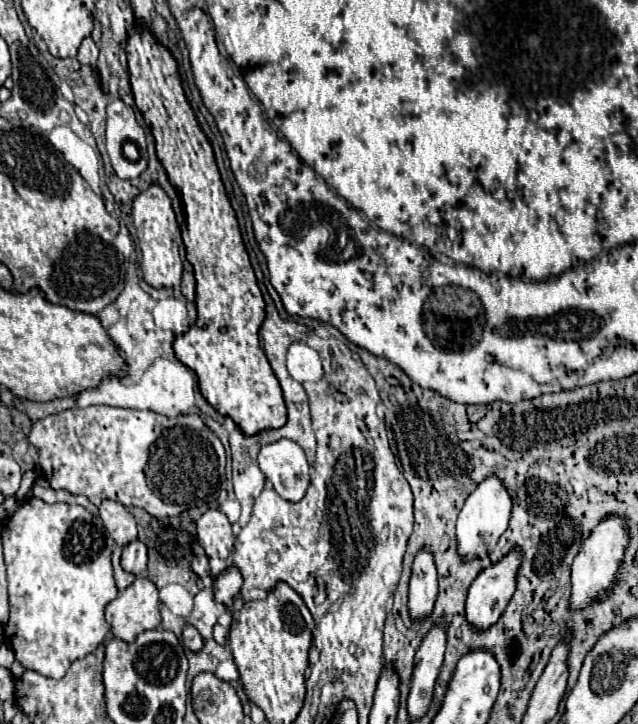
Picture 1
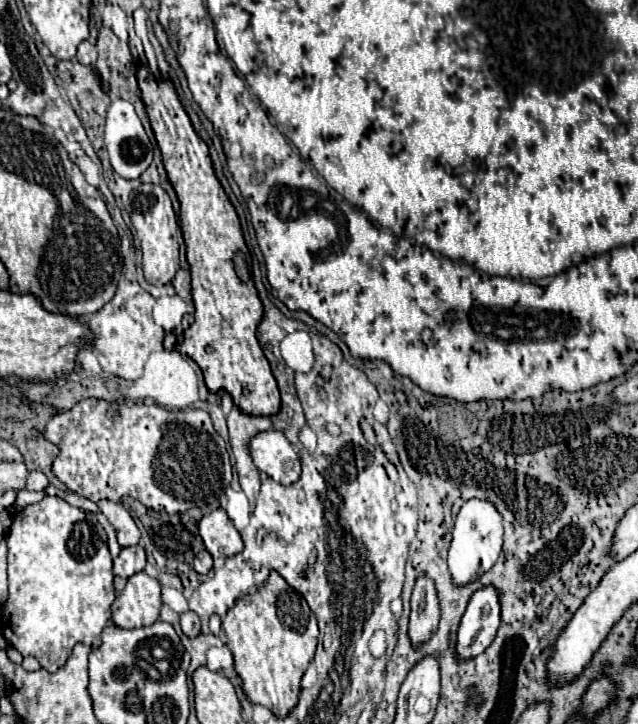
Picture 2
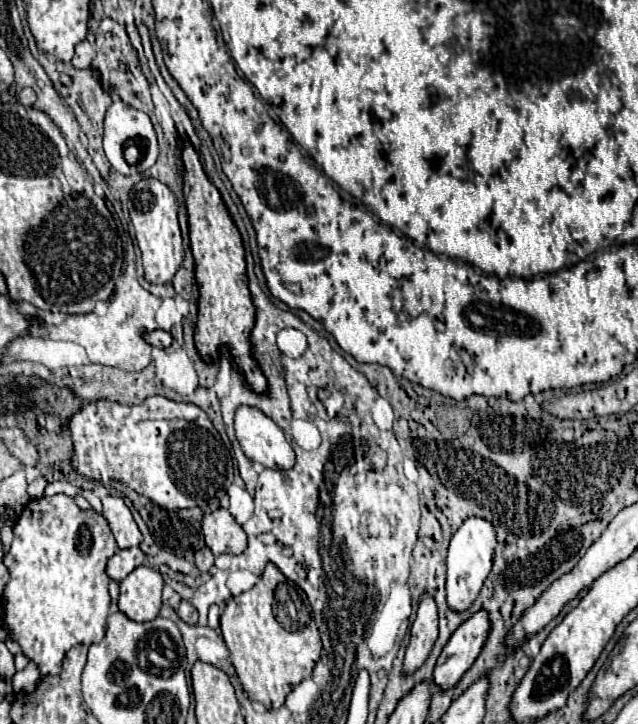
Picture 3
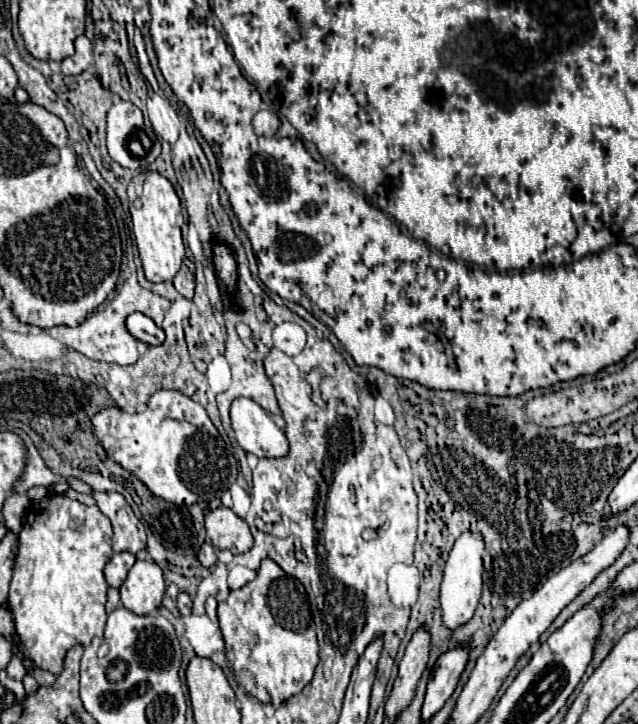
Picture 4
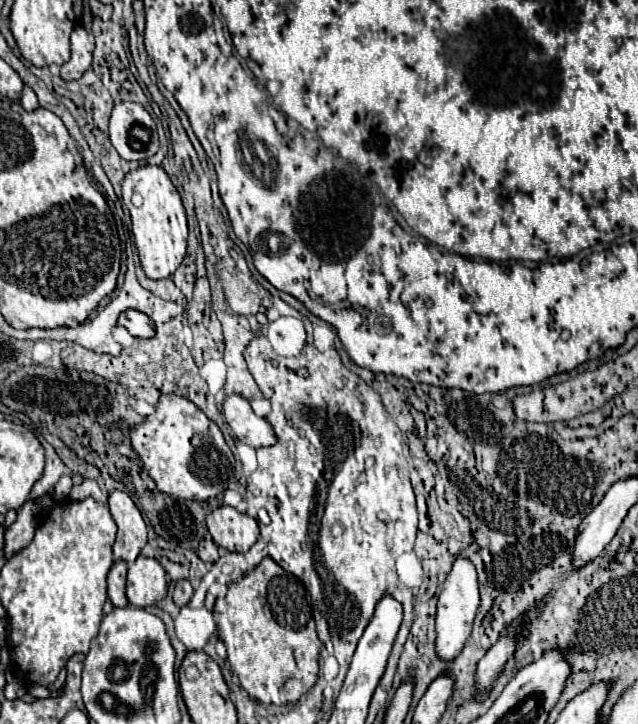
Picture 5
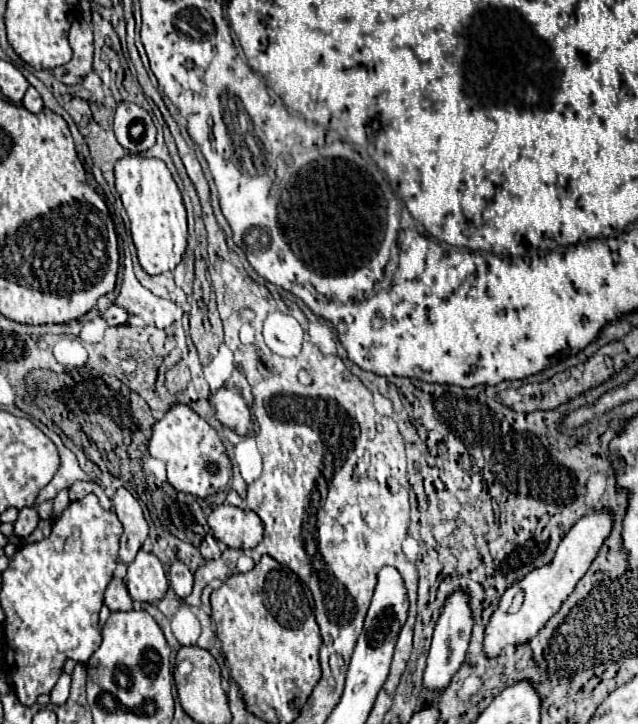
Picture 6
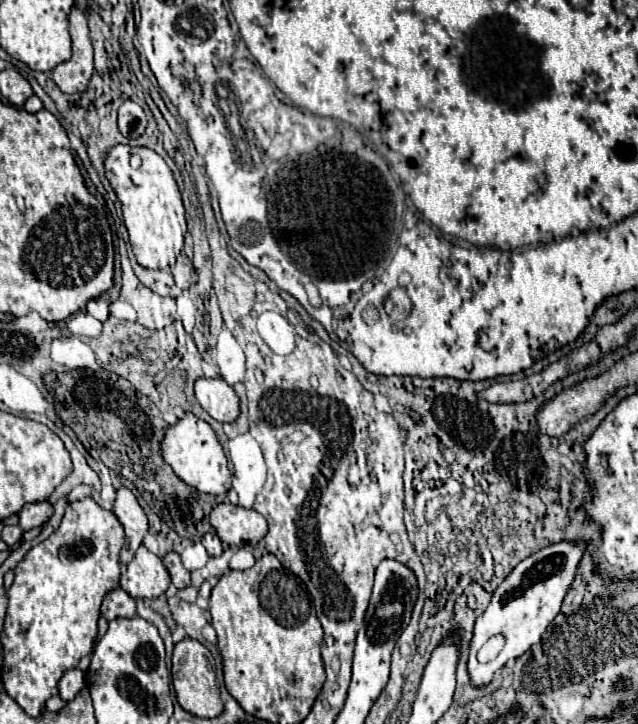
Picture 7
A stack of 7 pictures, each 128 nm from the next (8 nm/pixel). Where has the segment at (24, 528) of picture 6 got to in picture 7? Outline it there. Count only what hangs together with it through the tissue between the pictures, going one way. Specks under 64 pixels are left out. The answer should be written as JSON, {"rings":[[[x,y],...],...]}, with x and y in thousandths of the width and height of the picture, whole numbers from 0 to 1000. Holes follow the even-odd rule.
{"rings":[[[53,693],[53,696],[41,696],[31,704],[31,729],[41,735],[47,729],[63,727],[66,721],[72,721],[82,713],[82,696],[75,693]]]}

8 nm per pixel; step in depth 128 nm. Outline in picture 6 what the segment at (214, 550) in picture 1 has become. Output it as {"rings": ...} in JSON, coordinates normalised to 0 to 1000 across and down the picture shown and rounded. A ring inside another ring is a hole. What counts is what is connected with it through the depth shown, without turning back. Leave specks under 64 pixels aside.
{"rings":[[[351,693],[329,713],[326,724],[342,749],[370,760],[392,760],[411,746],[411,718],[395,704],[376,704]]]}

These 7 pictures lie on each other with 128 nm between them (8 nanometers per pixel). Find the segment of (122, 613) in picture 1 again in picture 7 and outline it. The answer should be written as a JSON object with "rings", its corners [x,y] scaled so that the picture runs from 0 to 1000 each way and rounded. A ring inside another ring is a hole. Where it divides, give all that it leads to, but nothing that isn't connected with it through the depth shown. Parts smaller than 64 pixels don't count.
{"rings":[[[226,754],[213,760],[210,773],[201,779],[197,798],[188,801],[188,809],[207,826],[232,826],[232,829],[254,823],[263,807],[266,807],[266,793],[257,785],[254,773]]]}

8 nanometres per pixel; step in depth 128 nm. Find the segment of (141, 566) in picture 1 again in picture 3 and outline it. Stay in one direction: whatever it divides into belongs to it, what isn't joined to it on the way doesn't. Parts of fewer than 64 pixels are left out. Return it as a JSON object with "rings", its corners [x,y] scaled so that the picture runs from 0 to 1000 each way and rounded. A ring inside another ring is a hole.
{"rings":[[[210,754],[210,757],[197,757],[197,760],[185,760],[172,773],[169,773],[169,785],[166,785],[166,790],[169,790],[169,796],[176,798],[176,801],[191,801],[191,798],[197,798],[210,785],[216,785],[216,782],[223,782],[226,779],[226,762],[216,757],[216,754]]]}

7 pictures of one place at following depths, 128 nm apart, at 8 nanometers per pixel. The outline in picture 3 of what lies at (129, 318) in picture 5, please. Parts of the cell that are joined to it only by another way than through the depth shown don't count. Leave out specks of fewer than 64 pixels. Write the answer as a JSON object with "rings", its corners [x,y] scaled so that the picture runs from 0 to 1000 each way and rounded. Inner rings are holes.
{"rings":[[[245,456],[245,459],[235,459],[232,461],[232,472],[238,478],[248,478],[248,481],[263,481],[270,475],[270,464],[266,459],[257,459],[257,456]]]}

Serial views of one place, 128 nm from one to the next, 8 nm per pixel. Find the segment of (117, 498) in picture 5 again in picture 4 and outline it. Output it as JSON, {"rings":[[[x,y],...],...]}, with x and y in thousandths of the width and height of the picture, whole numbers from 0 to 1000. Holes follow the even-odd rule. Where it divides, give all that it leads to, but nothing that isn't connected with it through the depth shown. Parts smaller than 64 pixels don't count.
{"rings":[[[107,659],[103,664],[113,675],[144,682],[157,707],[172,715],[179,729],[179,740],[176,740],[179,762],[201,760],[213,765],[216,760],[229,757],[226,727],[213,715],[213,710],[207,707],[207,702],[201,699],[201,693],[188,680],[149,680],[138,669],[116,659]]]}

